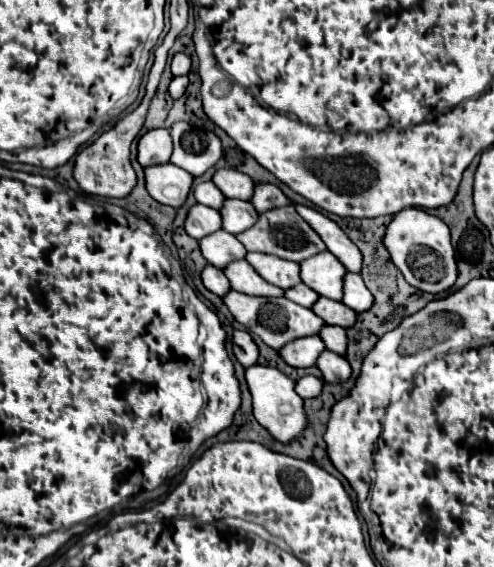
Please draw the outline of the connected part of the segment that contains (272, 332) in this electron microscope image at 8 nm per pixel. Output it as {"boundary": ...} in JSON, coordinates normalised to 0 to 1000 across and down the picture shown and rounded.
{"boundary":[[[470,511],[457,522],[449,522],[449,529],[478,568],[494,571],[506,582],[506,589],[526,593],[530,603],[555,617],[567,617],[567,610],[575,610],[599,596],[632,593],[632,589],[640,589],[640,582],[648,582],[648,575],[656,575],[652,561],[632,554],[628,543],[587,533],[575,522],[571,526],[522,526],[522,522],[502,522],[502,519],[486,519],[486,515]]]}

